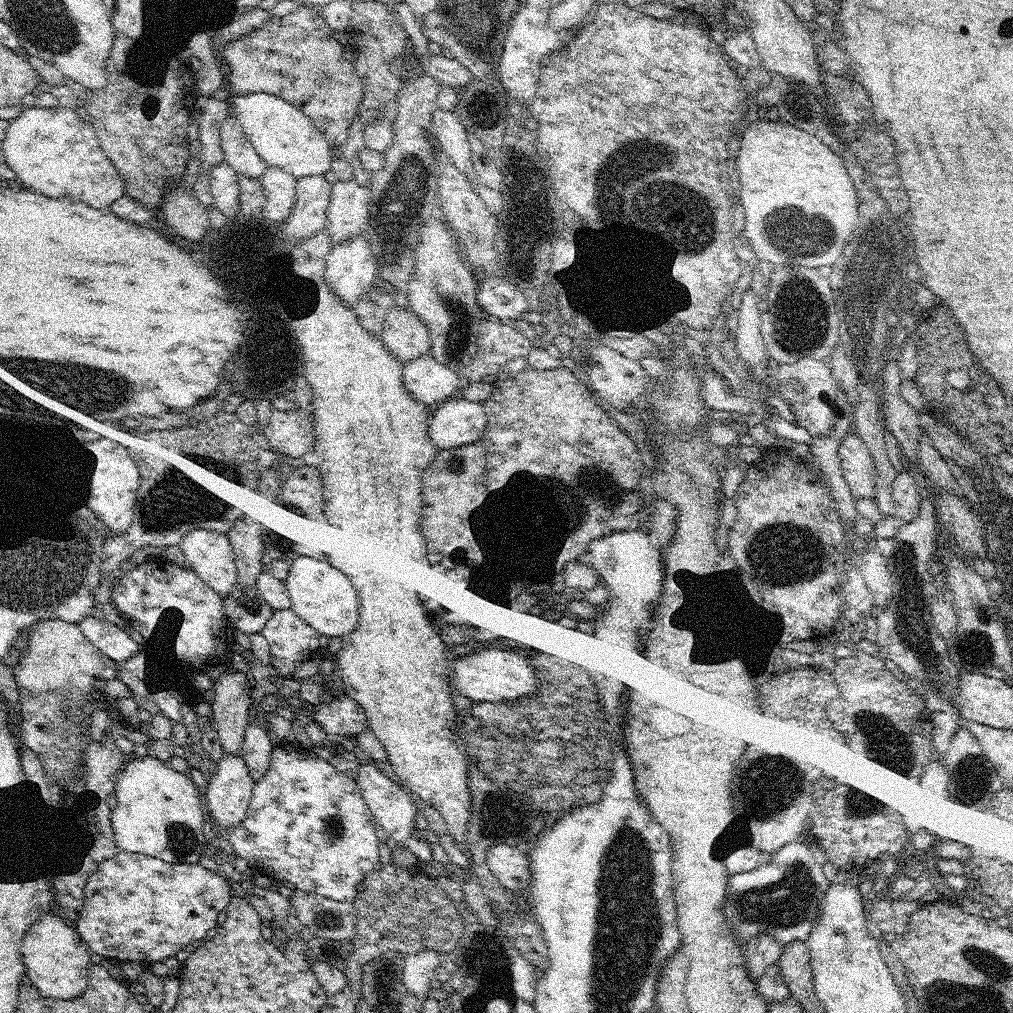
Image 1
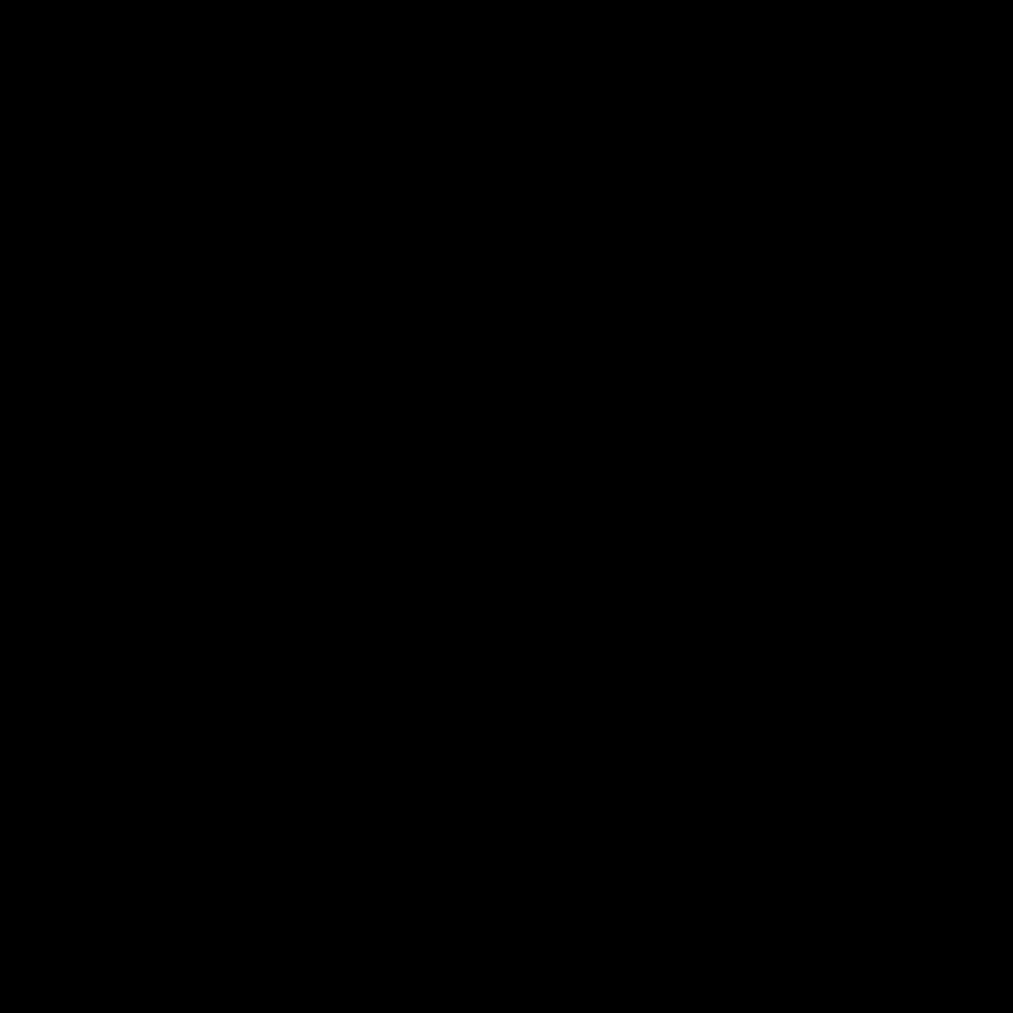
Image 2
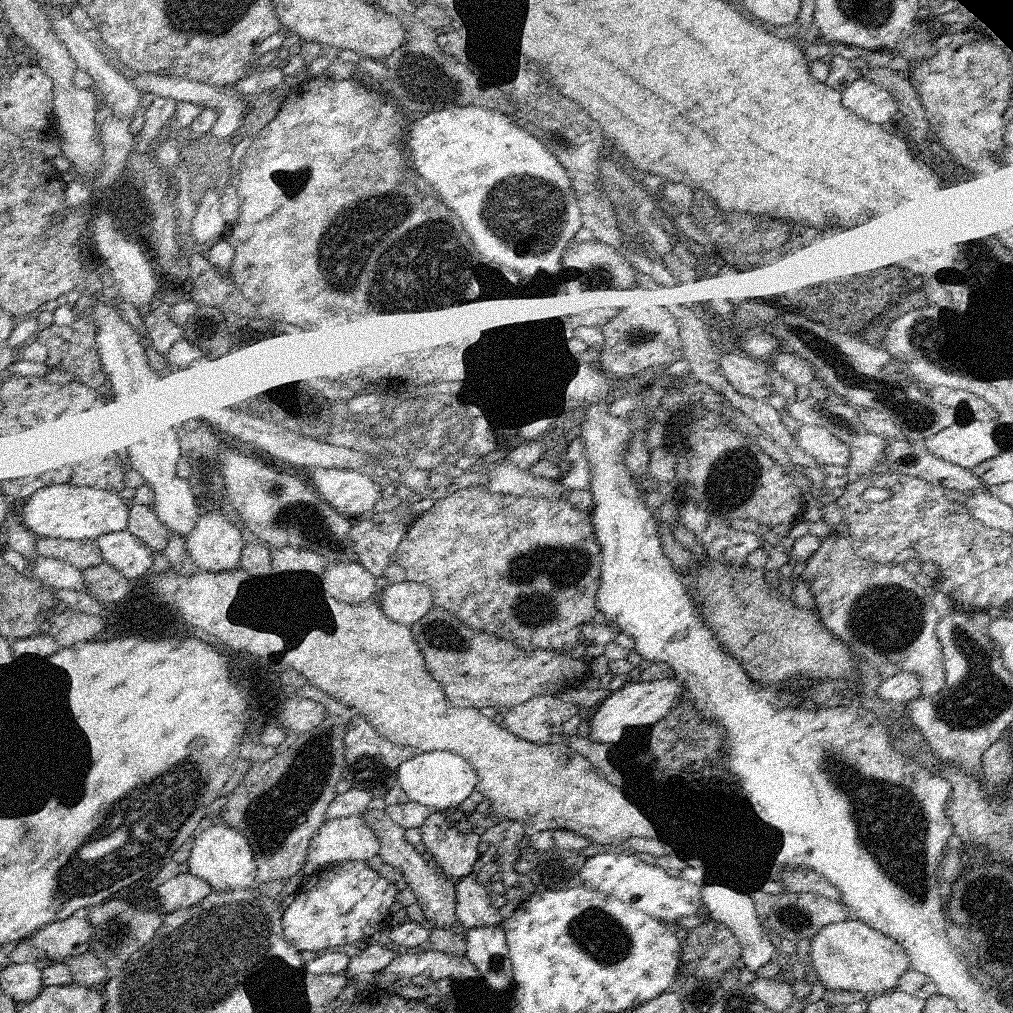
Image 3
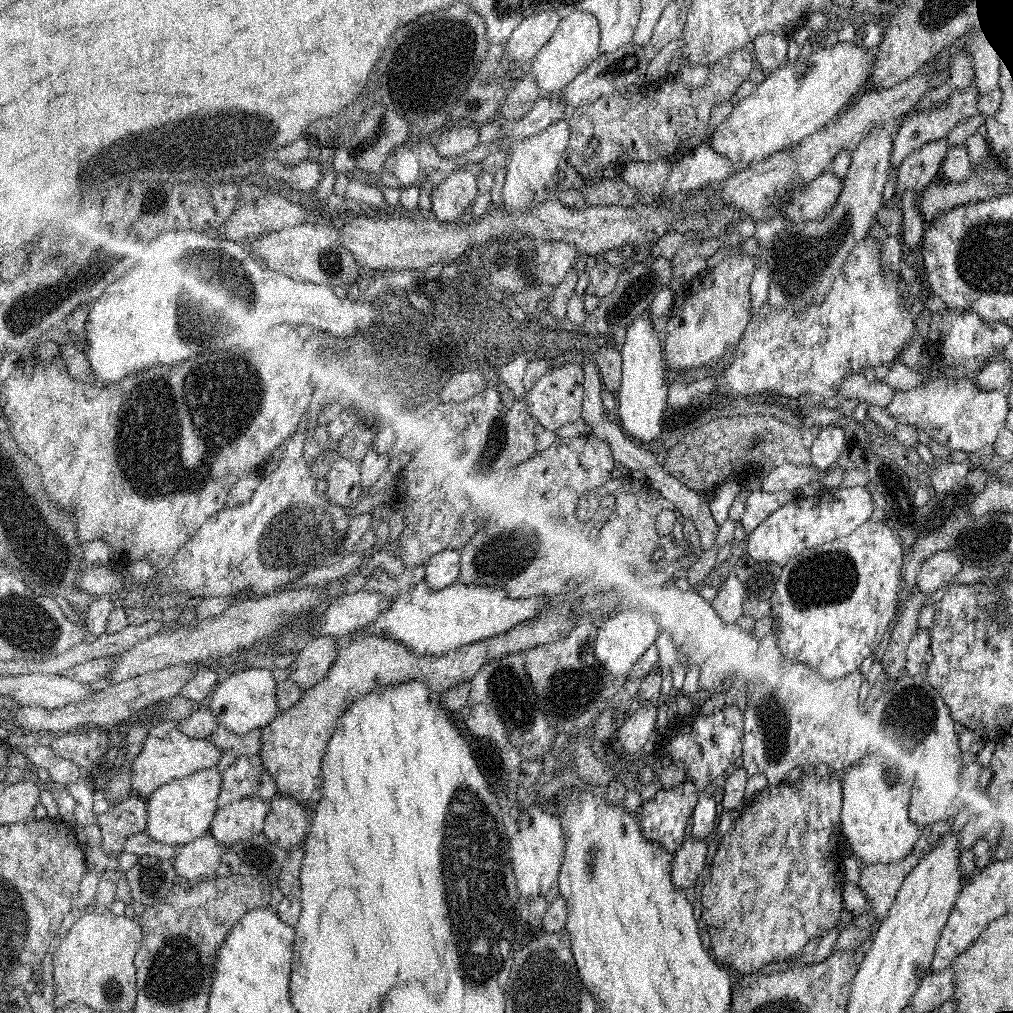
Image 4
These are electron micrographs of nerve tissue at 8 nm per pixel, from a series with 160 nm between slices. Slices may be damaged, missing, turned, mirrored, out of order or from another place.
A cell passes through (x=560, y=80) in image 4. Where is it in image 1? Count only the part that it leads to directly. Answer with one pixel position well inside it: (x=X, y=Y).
(x=985, y=702)

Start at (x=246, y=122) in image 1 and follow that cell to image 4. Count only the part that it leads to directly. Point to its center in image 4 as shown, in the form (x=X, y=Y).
(x=178, y=812)

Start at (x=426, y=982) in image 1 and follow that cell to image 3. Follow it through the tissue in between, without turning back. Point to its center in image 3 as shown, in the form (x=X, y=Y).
(x=728, y=903)

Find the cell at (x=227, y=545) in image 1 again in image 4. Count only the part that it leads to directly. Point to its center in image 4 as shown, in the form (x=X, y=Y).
(x=635, y=729)

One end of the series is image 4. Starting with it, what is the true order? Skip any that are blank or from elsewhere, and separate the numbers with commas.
4, 3, 1

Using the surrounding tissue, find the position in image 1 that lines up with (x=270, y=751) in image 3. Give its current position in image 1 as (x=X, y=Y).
(x=232, y=434)

